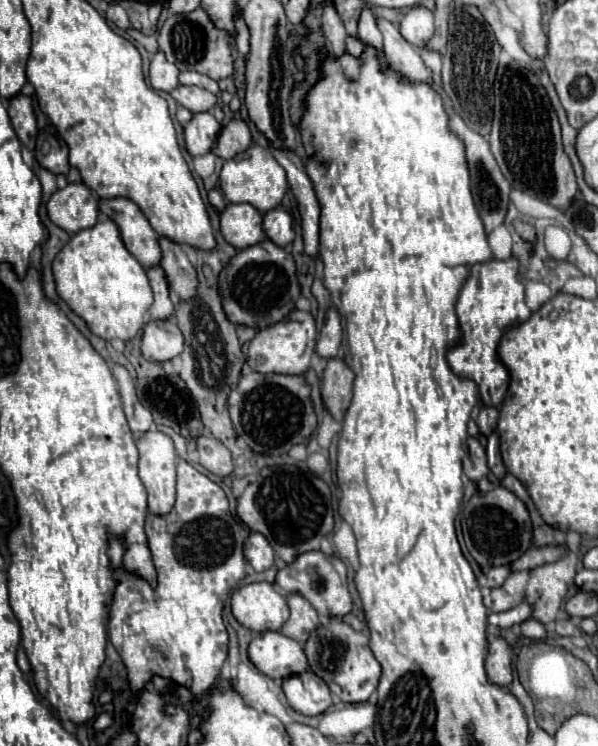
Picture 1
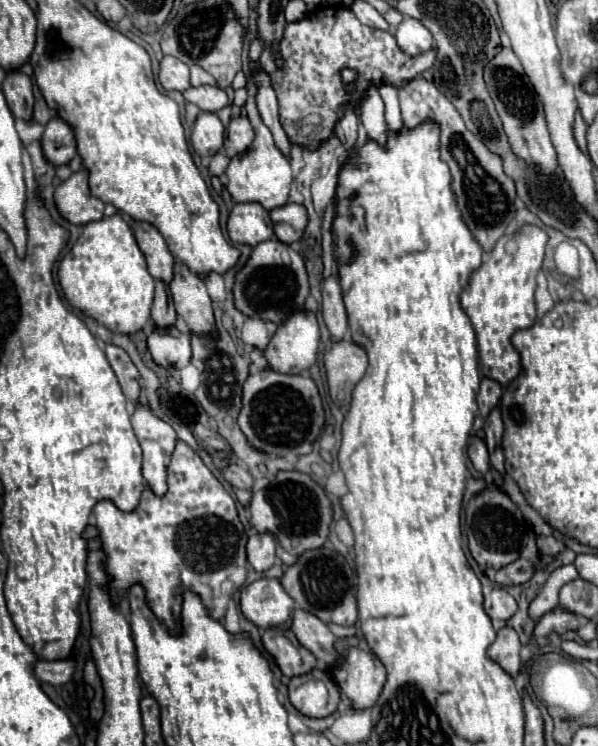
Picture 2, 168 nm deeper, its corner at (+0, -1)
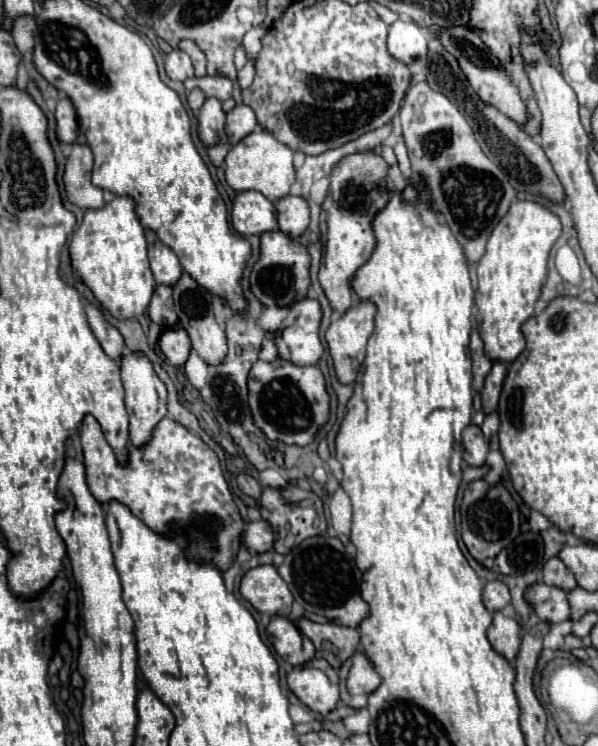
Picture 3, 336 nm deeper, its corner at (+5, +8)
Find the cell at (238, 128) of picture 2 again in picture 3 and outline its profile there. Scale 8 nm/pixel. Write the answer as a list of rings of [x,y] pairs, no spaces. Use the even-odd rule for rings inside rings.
[[[235,105],[227,113],[225,131],[227,131],[227,139],[231,145],[239,143],[239,139],[243,139],[245,135],[249,135],[255,129],[257,129],[257,119],[255,119],[255,113],[251,111],[251,107]]]

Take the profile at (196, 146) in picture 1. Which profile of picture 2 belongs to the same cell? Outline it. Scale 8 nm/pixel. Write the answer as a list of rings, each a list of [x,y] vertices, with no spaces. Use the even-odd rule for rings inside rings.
[[[200,112],[190,140],[196,154],[214,156],[224,142],[224,124],[214,112]]]

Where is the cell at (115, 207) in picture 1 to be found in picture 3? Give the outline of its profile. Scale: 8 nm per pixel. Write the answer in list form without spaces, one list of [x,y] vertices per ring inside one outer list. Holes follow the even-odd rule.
[[[145,229],[145,237],[147,237],[149,263],[151,263],[151,271],[153,271],[155,281],[165,283],[165,285],[173,285],[175,279],[179,279],[179,275],[183,273],[177,255],[169,247],[165,247],[161,243],[161,239],[151,229]]]

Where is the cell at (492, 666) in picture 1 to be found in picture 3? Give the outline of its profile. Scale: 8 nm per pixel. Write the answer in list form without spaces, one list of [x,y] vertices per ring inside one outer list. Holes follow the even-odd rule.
[[[503,613],[493,615],[493,623],[487,631],[487,639],[493,645],[493,649],[503,655],[509,663],[515,661],[519,645],[521,645],[521,633],[519,625],[513,617],[507,617]]]

